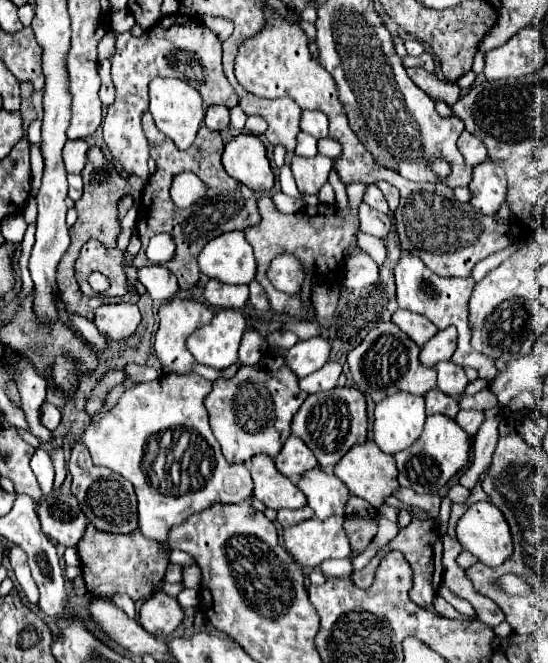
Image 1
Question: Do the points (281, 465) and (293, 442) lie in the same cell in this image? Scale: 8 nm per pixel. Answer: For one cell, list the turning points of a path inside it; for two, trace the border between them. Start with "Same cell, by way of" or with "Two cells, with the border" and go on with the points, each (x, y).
Same cell, by way of (286, 467)

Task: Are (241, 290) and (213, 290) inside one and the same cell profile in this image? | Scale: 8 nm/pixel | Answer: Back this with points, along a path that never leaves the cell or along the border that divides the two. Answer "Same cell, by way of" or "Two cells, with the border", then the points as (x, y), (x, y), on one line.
Same cell, by way of (224, 297), (218, 301)

